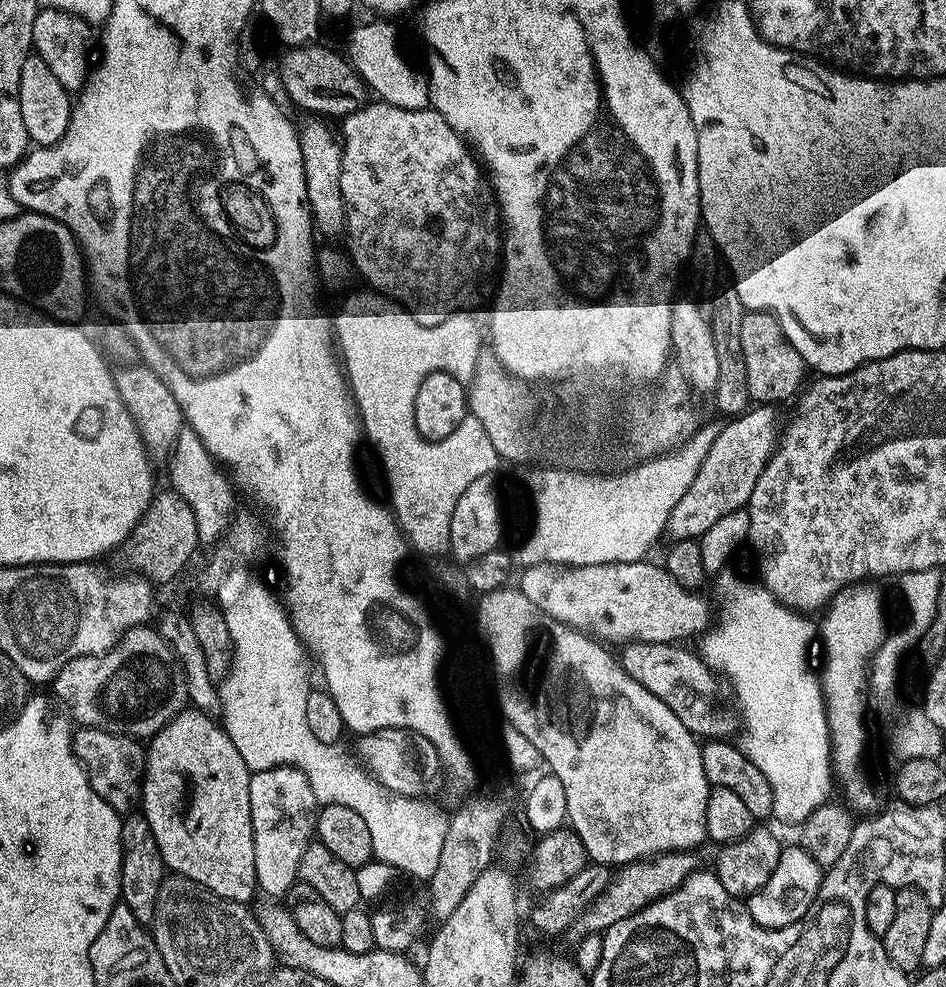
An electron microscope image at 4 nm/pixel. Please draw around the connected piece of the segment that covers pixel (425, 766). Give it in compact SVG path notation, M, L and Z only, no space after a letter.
M384 727L378 731L363 733L360 740L362 740L361 767L391 792L410 798L423 797L428 786L435 782L438 774L440 775L442 763L437 748L428 738L416 731L410 731L408 728Z

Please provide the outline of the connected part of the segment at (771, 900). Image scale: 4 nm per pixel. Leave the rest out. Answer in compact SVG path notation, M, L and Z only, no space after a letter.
M799 846L781 847L778 866L770 878L751 896L747 897L748 912L763 928L781 928L798 922L812 908L820 883L824 880L825 869L820 867L814 858L810 858L806 850Z

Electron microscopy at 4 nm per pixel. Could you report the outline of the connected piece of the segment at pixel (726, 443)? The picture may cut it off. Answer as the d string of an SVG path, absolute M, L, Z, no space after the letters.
M752 406L721 427L718 438L714 438L714 446L710 446L710 454L706 454L706 462L698 466L698 474L694 482L690 482L690 490L686 490L686 494L682 494L678 504L670 510L664 526L669 541L699 541L706 530L718 522L718 518L741 511L747 505L754 482L772 455L778 438L778 424L776 428L776 416L772 412L775 411L768 406Z

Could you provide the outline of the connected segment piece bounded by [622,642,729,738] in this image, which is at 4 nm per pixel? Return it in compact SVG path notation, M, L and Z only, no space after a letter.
M632 642L623 649L623 652L622 663L626 674L642 682L642 686L646 686L646 690L650 690L654 698L662 698L662 702L666 702L666 706L670 706L670 710L678 714L682 726L691 730L693 736L724 738L729 735L728 720L724 717L724 700L720 697L721 681L717 673L713 672L695 651L687 652L684 646L676 642L671 644Z

